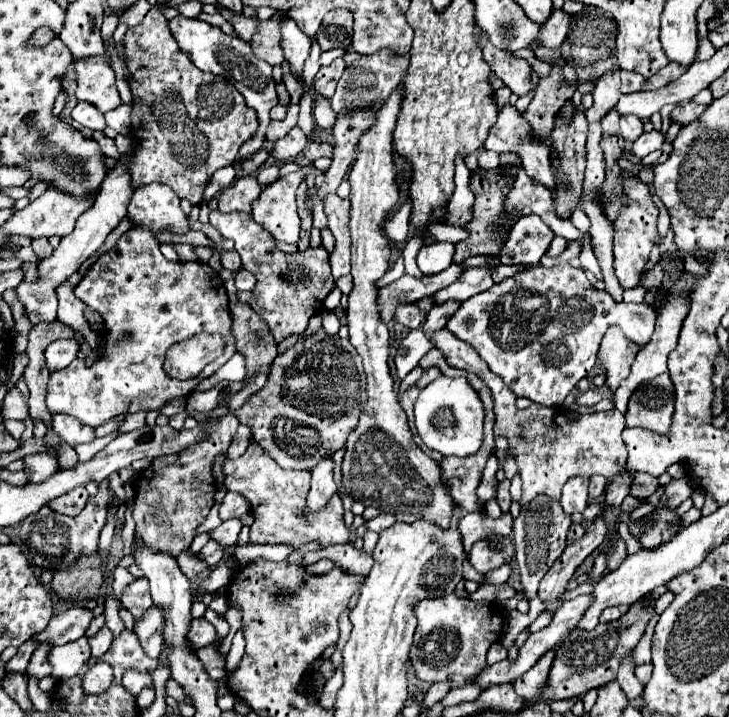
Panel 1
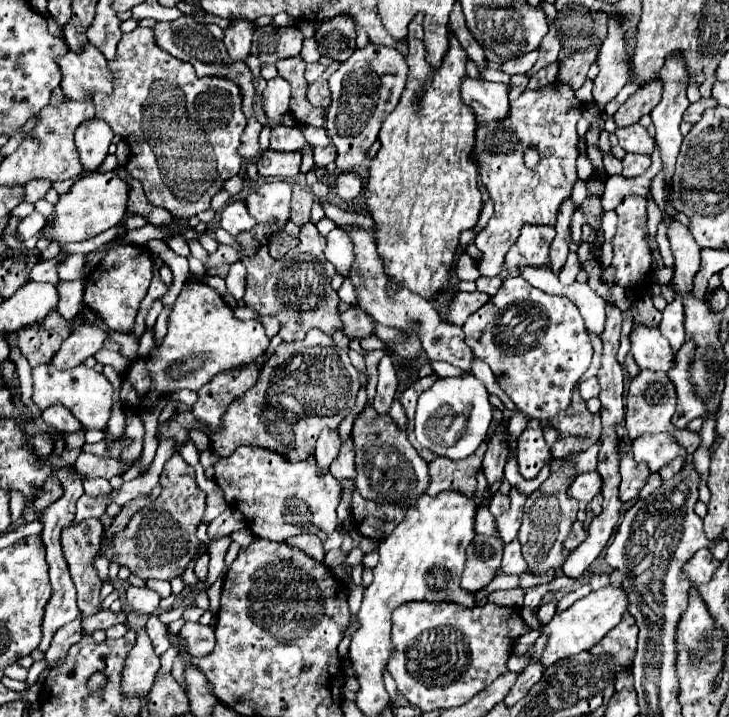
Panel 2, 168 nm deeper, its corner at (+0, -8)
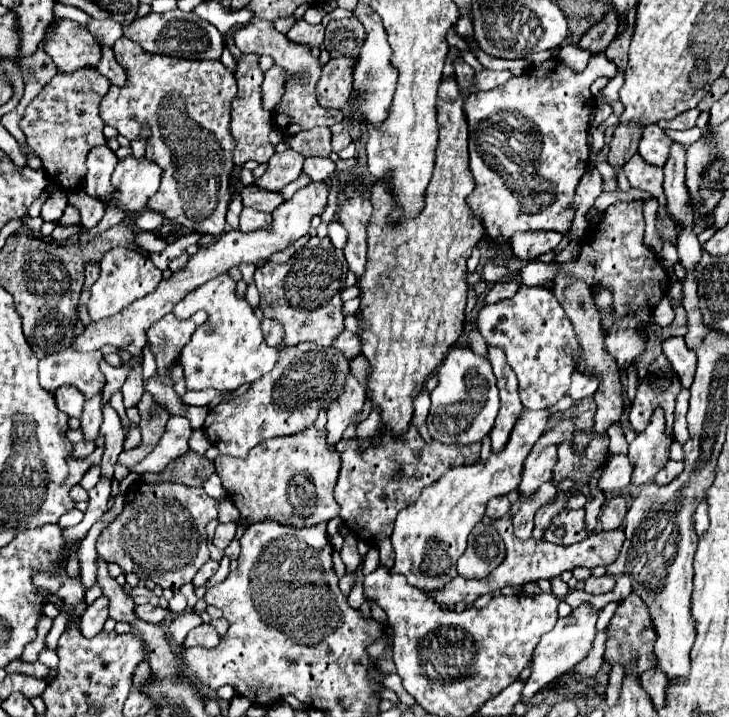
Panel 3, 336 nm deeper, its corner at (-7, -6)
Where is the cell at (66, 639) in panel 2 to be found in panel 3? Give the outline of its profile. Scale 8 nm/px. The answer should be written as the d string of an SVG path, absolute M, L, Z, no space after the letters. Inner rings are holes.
M100 595L88 609L86 613L82 615L82 621L80 621L80 631L86 639L92 639L94 635L98 635L104 627L104 621L108 619L108 599L104 595Z

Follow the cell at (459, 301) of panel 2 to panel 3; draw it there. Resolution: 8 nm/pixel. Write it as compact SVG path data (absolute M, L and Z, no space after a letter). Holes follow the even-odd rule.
M512 275L512 277L496 283L496 285L488 291L488 295L484 297L484 303L486 303L486 305L488 305L488 303L498 303L498 301L502 301L502 299L512 297L512 295L516 293L518 285L520 285L520 277L518 277L518 275Z

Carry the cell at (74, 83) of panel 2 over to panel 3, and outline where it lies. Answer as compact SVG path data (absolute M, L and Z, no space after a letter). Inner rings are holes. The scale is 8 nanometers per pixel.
M54 17L54 37L48 39L44 51L52 57L60 73L72 73L96 67L102 55L94 35L80 23Z

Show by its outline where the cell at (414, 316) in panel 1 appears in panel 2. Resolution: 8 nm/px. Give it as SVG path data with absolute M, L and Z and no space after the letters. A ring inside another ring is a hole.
M351 225L349 237L355 247L355 261L351 267L351 283L357 293L357 305L361 309L365 309L377 323L383 323L389 327L399 327L399 329L407 329L407 327L417 329L421 345L431 361L447 361L459 369L471 367L473 351L465 345L465 333L461 327L451 325L449 321L443 321L439 317L437 309L429 301L417 297L415 293L409 293L407 289L401 289L401 293L395 293L393 297L389 297L385 293L385 275L381 273L381 257L377 257L373 233L369 229Z

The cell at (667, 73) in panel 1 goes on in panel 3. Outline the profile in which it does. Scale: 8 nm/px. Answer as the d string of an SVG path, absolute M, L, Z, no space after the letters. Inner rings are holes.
M620 123L614 129L614 137L610 141L610 155L608 155L608 163L614 169L622 167L638 151L640 133L642 129L638 123Z

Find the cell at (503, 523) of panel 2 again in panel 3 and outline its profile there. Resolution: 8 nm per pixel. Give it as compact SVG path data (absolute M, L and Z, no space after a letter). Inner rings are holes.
M564 421L556 427L552 427L548 433L544 433L536 445L532 447L528 459L526 459L526 465L524 465L524 471L522 471L522 479L520 479L520 487L518 487L518 503L512 505L510 509L510 515L518 515L522 503L526 499L532 499L536 489L546 481L546 479L552 479L552 469L556 465L556 447L558 443L562 441L568 441L572 439L572 423L570 421Z

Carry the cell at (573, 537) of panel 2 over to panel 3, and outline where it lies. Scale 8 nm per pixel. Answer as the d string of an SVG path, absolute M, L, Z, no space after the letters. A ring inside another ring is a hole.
M562 511L558 519L554 519L544 534L544 539L558 545L571 545L576 541L582 541L588 537L588 531L584 527L584 511ZM564 527L564 537L557 537L555 529Z

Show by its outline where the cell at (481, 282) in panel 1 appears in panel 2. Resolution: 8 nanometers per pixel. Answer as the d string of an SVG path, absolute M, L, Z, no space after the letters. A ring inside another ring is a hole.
M551 83L535 91L523 91L519 99L509 103L509 113L505 119L495 123L479 123L475 131L475 145L471 151L471 159L475 161L481 183L487 189L491 201L493 201L493 217L487 221L487 225L475 235L475 247L483 253L483 261L479 263L479 271L485 277L495 277L501 273L503 257L519 237L519 231L523 225L555 225L561 205L571 197L573 185L577 181L575 161L579 157L577 143L577 121L581 119L581 101L573 95L573 89L567 83ZM529 147L535 147L539 153L539 163L535 169L527 169L523 155Z

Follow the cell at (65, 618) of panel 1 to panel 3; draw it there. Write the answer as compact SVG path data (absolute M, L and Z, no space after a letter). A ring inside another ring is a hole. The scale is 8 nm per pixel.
M146 603L146 605L136 605L134 611L136 611L138 619L142 619L142 621L146 621L146 623L160 623L160 621L166 619L168 613L170 613L168 609L154 607L154 605L150 605L150 603Z

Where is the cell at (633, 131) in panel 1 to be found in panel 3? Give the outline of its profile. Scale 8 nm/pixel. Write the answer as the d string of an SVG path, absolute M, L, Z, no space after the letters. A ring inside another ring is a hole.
M652 123L652 125L644 127L644 131L642 131L642 137L640 137L640 143L638 143L638 153L648 163L662 167L668 159L670 143L672 143L672 139L658 125Z

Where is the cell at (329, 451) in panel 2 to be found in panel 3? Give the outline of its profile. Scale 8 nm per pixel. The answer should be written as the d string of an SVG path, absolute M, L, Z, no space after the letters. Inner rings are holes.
M348 375L346 385L344 385L344 393L336 401L332 401L332 405L328 409L328 423L326 423L328 445L334 447L342 439L344 429L362 411L364 401L366 401L366 389L354 379L354 375Z

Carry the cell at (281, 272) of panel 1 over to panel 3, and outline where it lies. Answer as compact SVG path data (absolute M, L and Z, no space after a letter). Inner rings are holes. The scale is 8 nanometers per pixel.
M310 237L310 241L302 247L302 257L300 255L292 257L284 265L266 261L258 269L254 281L260 291L260 309L264 311L266 317L282 321L286 329L284 345L296 345L312 339L314 343L320 343L324 347L334 343L334 339L344 331L340 293L344 289L346 273L348 273L348 265L344 253L332 247L328 237L324 239Z

